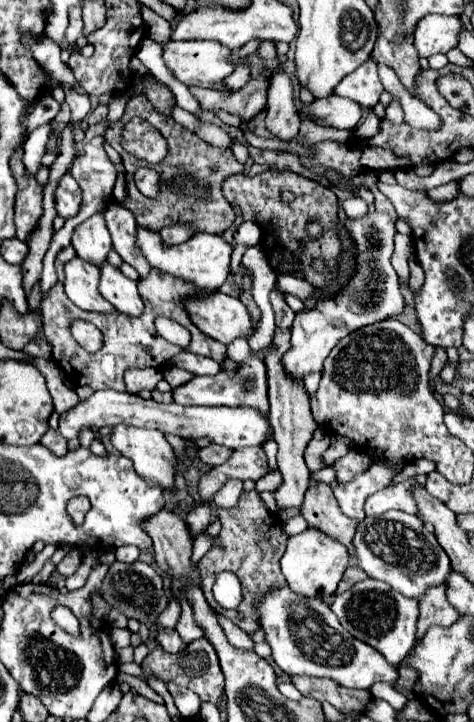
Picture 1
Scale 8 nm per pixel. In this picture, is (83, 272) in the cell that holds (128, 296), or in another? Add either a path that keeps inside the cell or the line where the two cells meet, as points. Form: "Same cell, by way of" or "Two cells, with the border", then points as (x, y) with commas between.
Two cells, with the border (99, 267), (99, 292), (105, 300), (113, 304), (116, 311)

